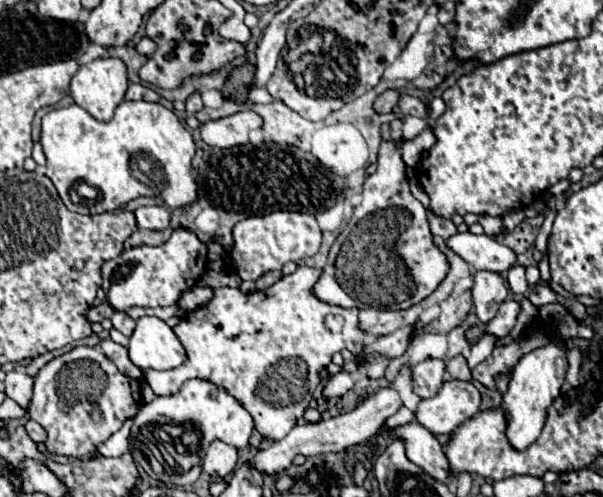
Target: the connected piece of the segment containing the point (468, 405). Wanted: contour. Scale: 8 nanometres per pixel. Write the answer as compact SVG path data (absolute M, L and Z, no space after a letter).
M445 381L437 395L421 399L415 419L433 435L453 433L457 425L479 413L481 395L473 383Z

